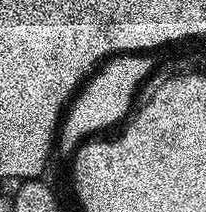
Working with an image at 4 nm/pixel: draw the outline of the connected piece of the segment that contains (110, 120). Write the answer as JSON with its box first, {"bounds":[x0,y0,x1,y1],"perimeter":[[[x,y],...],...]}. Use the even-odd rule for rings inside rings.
{"bounds":[59,52,155,152],"perimeter":[[[134,52],[132,54],[119,54],[104,63],[78,89],[67,113],[63,118],[63,125],[59,130],[59,146],[68,152],[76,151],[82,142],[90,136],[100,135],[108,126],[116,127],[124,123],[130,117],[134,107],[138,91],[147,81],[155,70],[153,62],[148,53]]]}

